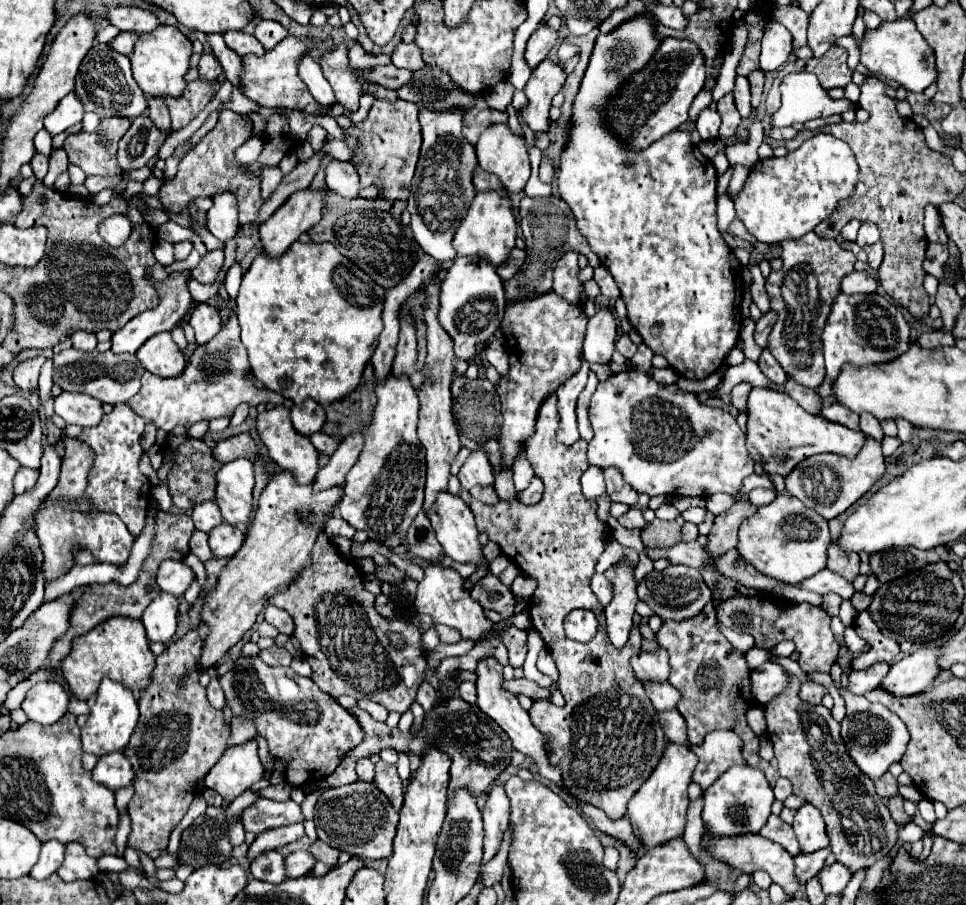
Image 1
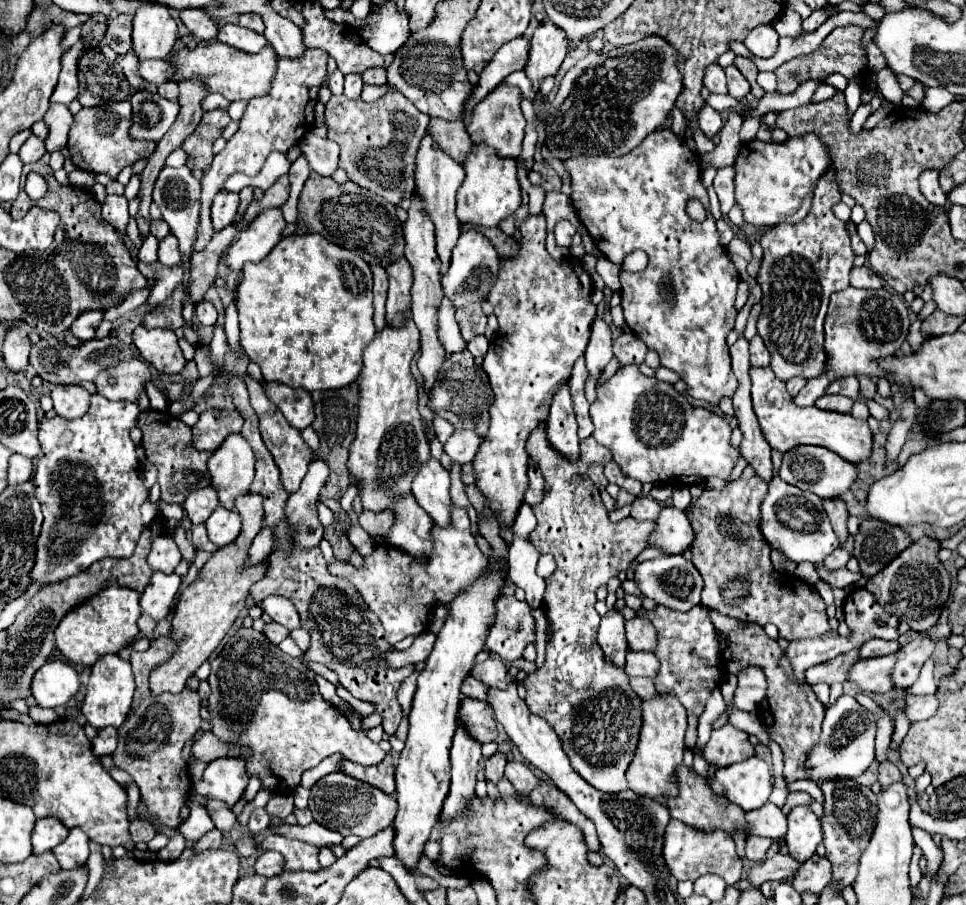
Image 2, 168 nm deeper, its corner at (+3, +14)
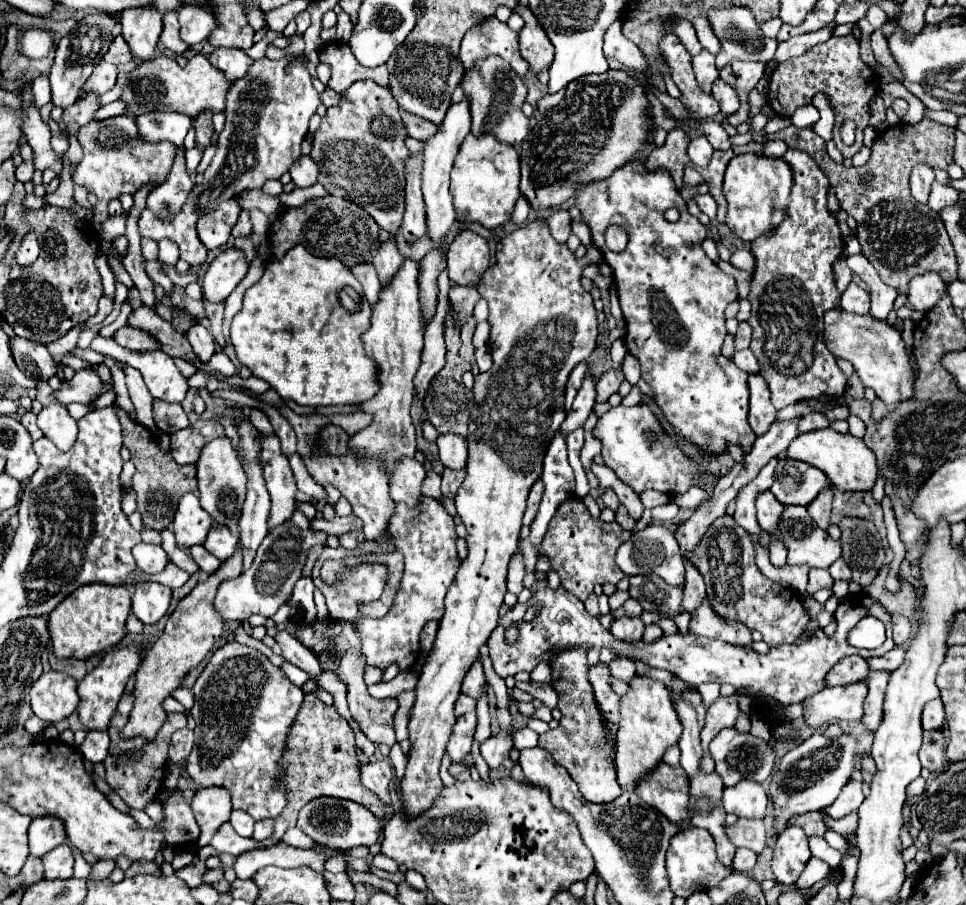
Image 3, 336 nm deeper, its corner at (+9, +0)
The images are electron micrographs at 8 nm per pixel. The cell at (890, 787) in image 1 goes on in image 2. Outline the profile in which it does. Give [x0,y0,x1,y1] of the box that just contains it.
[857,760,879,786]

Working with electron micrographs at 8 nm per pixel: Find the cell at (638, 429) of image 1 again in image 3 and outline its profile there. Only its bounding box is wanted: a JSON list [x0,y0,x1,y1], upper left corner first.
[593,406,699,494]

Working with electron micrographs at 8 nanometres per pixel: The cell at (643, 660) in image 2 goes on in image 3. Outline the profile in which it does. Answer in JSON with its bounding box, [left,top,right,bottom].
[611,658,635,682]

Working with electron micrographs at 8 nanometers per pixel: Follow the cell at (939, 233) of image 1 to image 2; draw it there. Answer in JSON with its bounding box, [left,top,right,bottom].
[919,170,947,208]

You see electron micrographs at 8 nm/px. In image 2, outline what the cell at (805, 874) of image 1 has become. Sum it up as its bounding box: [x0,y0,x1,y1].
[749,854,801,886]

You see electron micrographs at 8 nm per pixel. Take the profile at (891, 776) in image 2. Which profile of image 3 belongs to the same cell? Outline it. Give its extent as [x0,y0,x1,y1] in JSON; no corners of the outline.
[861,752,875,784]

